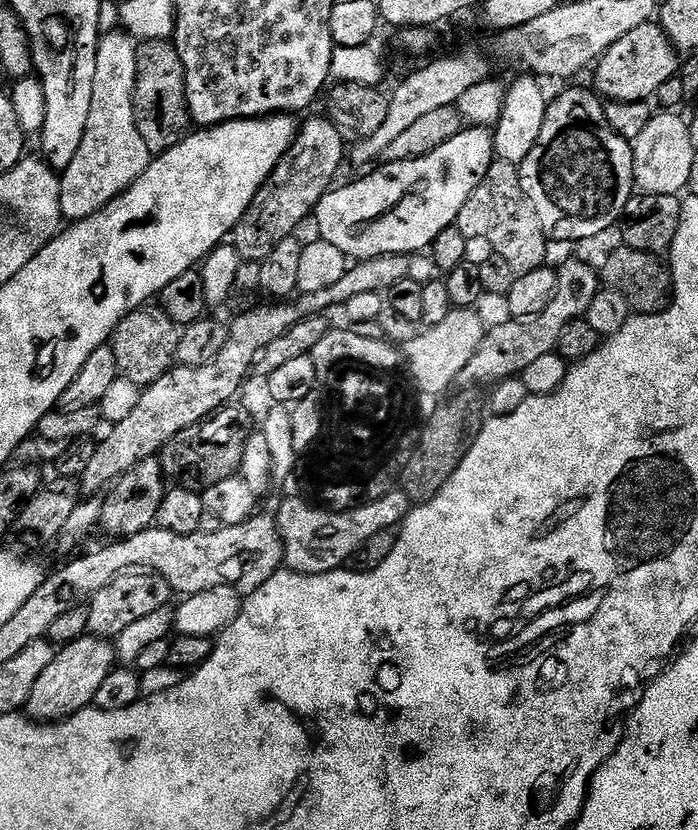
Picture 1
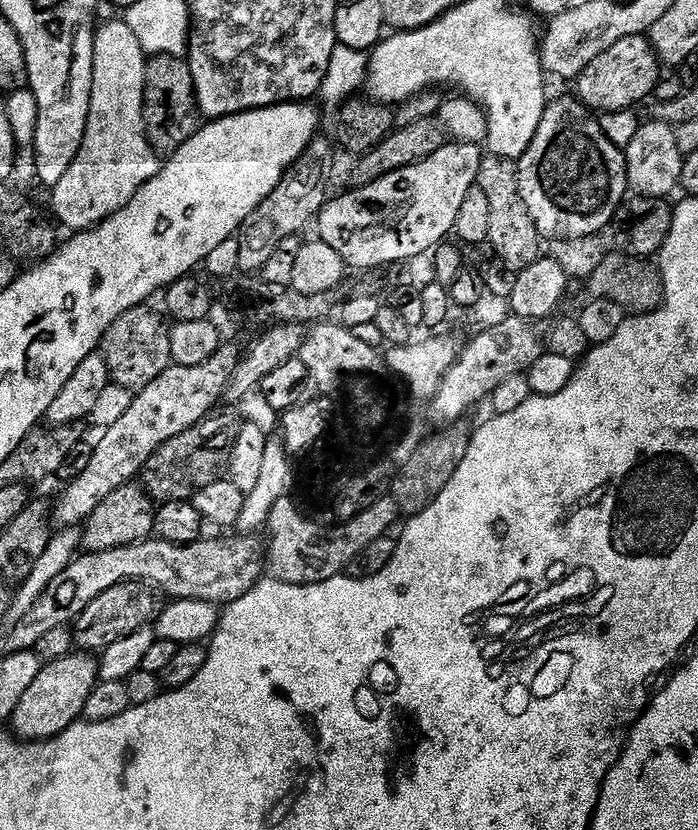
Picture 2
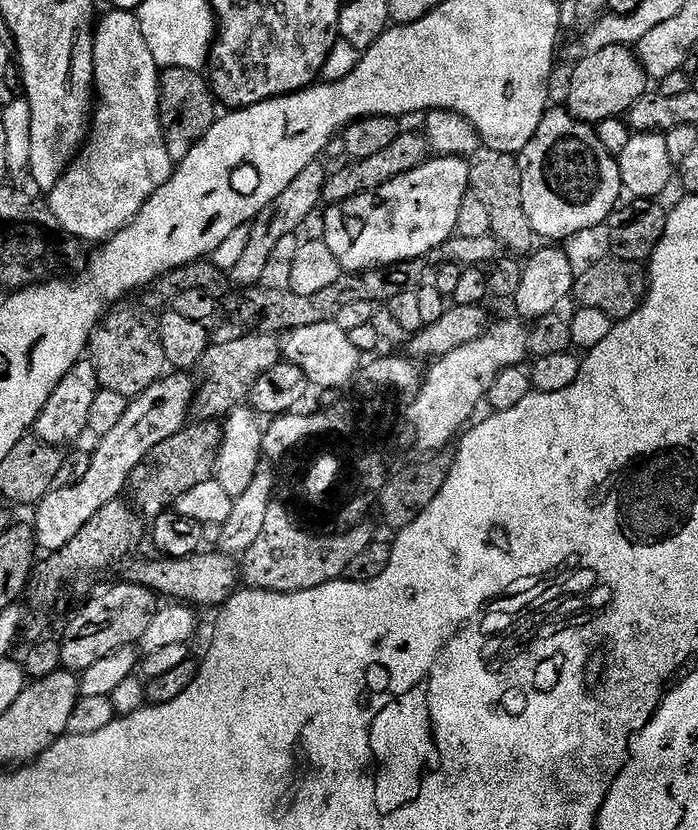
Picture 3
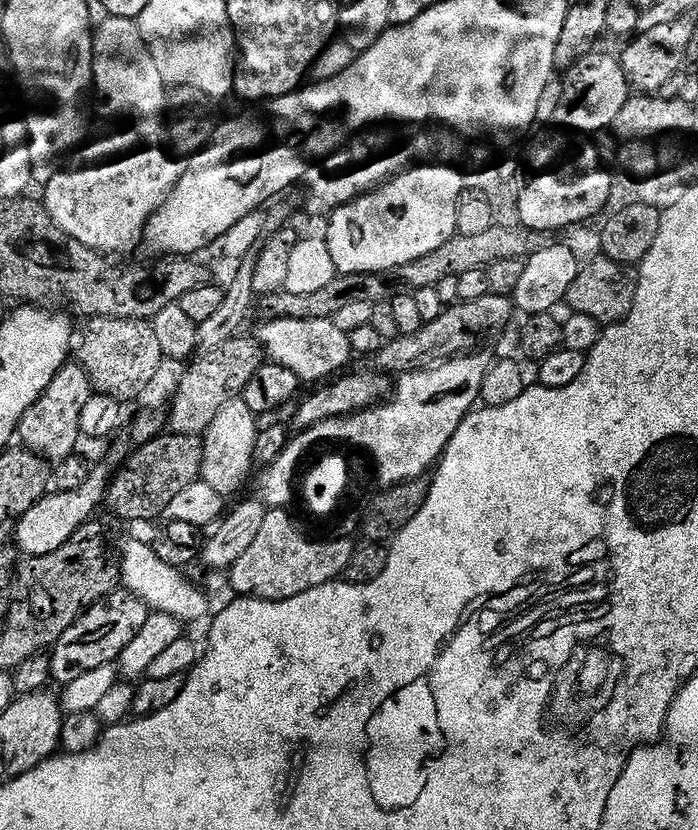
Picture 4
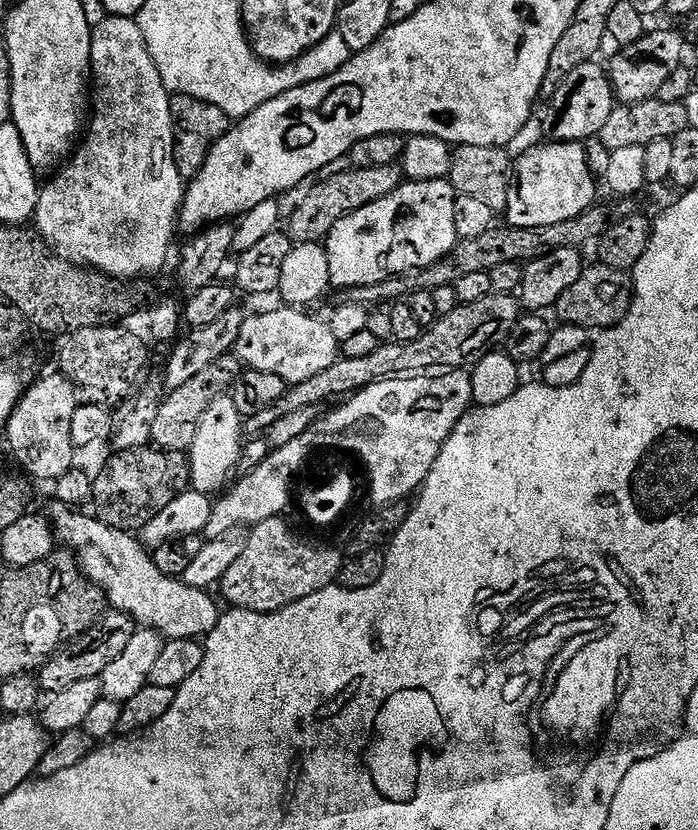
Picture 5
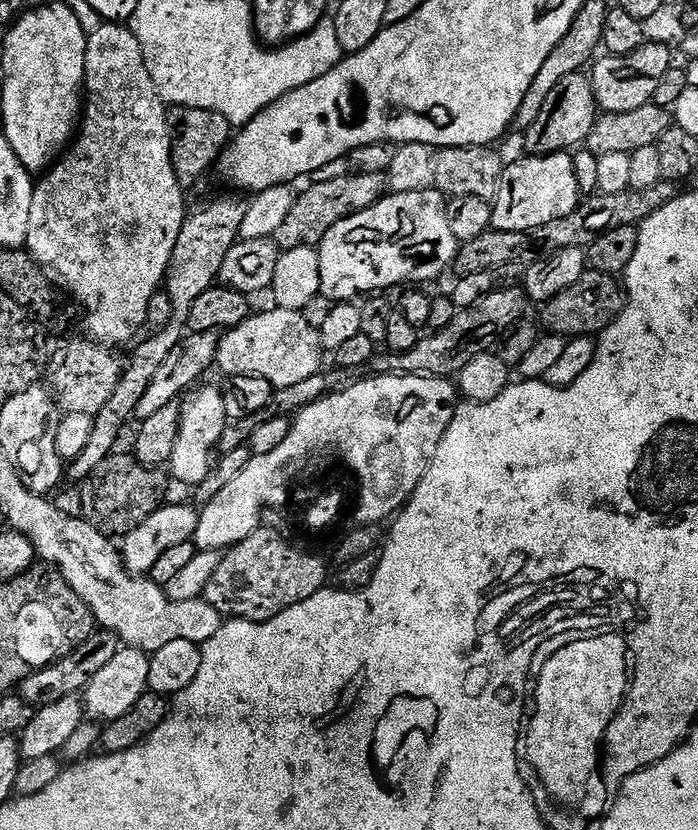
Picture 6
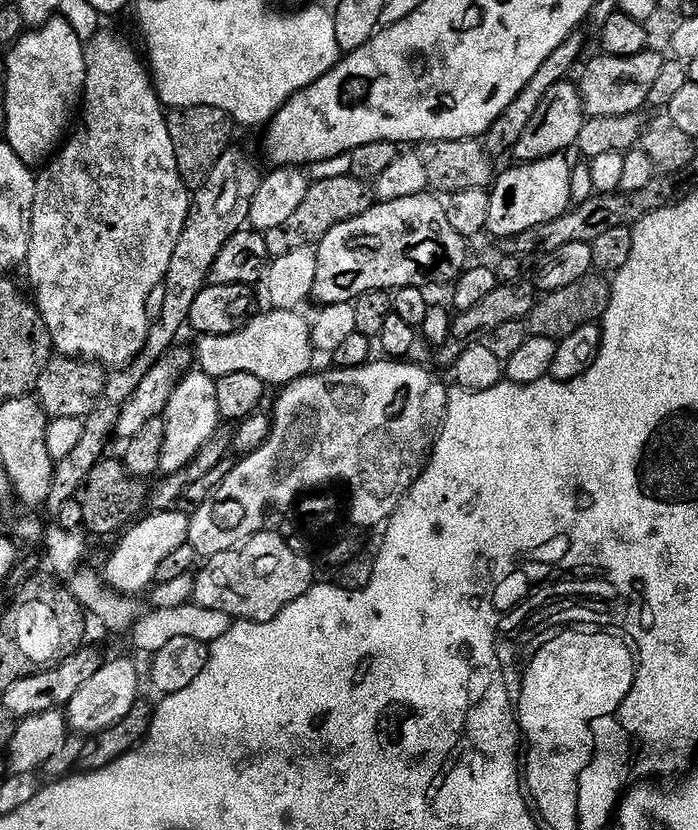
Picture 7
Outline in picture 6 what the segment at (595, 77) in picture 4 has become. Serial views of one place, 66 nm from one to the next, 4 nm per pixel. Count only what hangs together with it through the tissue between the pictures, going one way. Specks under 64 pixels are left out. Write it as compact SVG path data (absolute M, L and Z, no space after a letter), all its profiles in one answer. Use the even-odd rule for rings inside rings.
M584 70L566 74L566 78L554 86L550 98L546 98L546 106L542 106L538 122L534 122L534 126L523 133L524 144L534 156L549 156L552 152L575 149L587 141L597 115L596 89L591 75Z

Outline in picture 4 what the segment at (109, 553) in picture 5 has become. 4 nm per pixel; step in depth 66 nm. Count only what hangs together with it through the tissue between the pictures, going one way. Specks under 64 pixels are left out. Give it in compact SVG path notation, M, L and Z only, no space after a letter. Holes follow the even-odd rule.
M128 540L120 548L120 579L127 591L133 592L143 604L147 604L152 612L170 614L181 625L188 626L200 620L208 612L208 600L200 588L195 588L184 577L185 573L174 566L166 566L162 558L158 558L155 547L151 543L143 544L140 540Z

